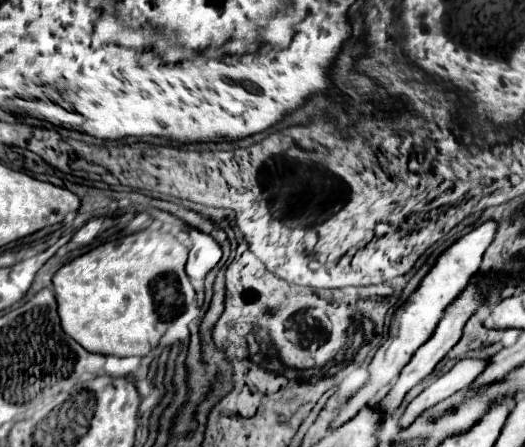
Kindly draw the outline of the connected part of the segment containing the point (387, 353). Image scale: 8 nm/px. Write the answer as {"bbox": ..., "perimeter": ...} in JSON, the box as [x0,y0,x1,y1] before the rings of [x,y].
{"bbox":[329,221,497,431],"perimeter":[[[487,221],[481,227],[477,227],[475,231],[471,231],[469,235],[461,237],[455,245],[451,245],[437,259],[435,267],[421,281],[419,289],[395,311],[395,315],[391,319],[391,327],[389,327],[389,339],[379,347],[379,351],[375,353],[373,361],[369,363],[369,381],[367,381],[367,385],[361,391],[357,391],[347,401],[347,405],[337,413],[337,417],[329,425],[329,431],[345,425],[347,421],[351,421],[379,391],[383,391],[383,389],[387,389],[389,385],[395,383],[395,379],[399,377],[399,371],[409,363],[411,355],[421,347],[421,343],[425,343],[433,335],[439,319],[443,317],[445,307],[459,295],[459,291],[463,291],[467,287],[471,275],[475,275],[479,271],[481,257],[483,257],[485,249],[489,247],[489,243],[493,241],[495,231],[497,231],[497,223],[495,221]]]}

